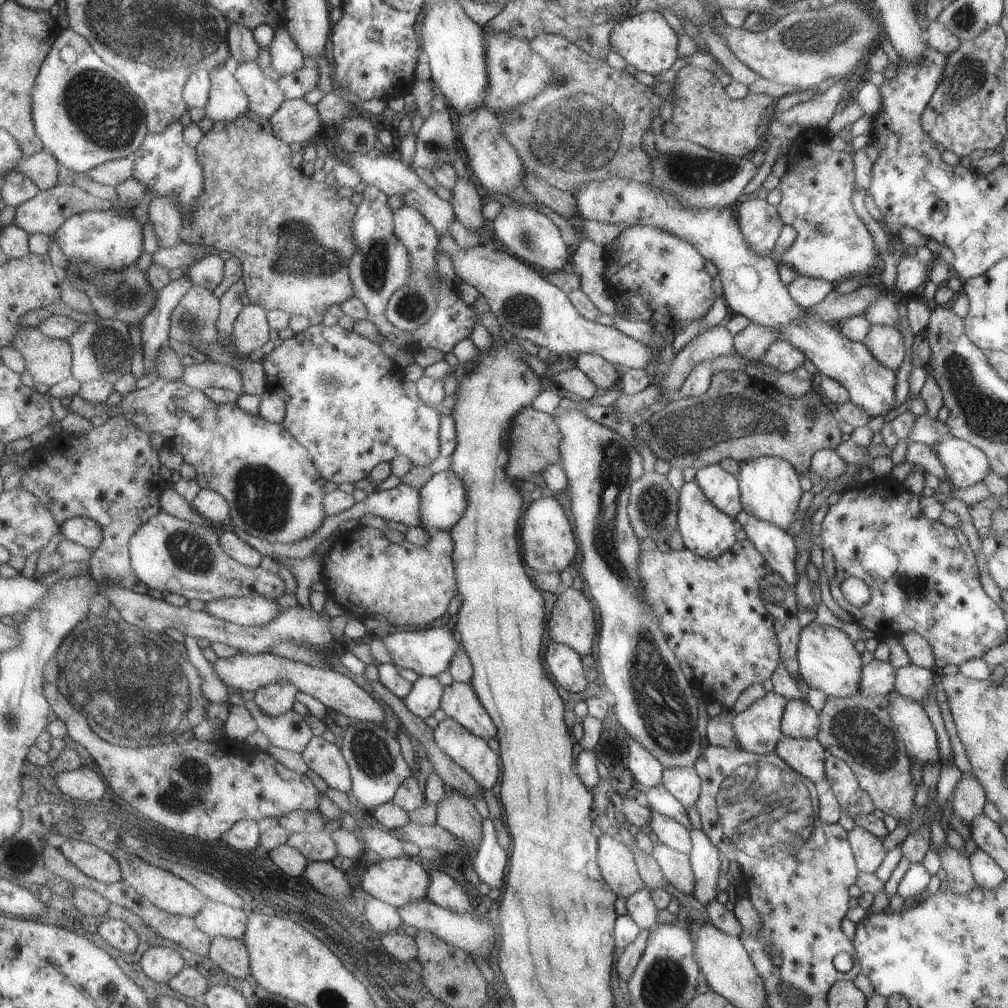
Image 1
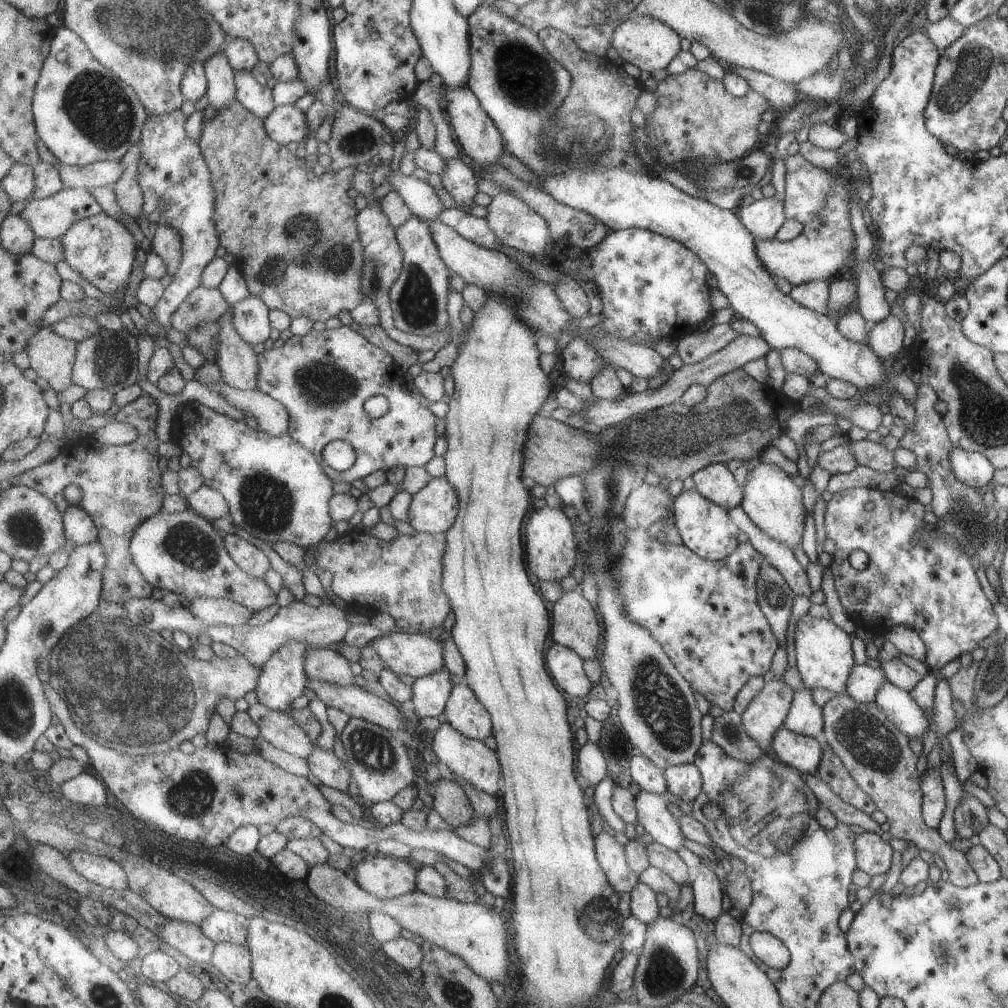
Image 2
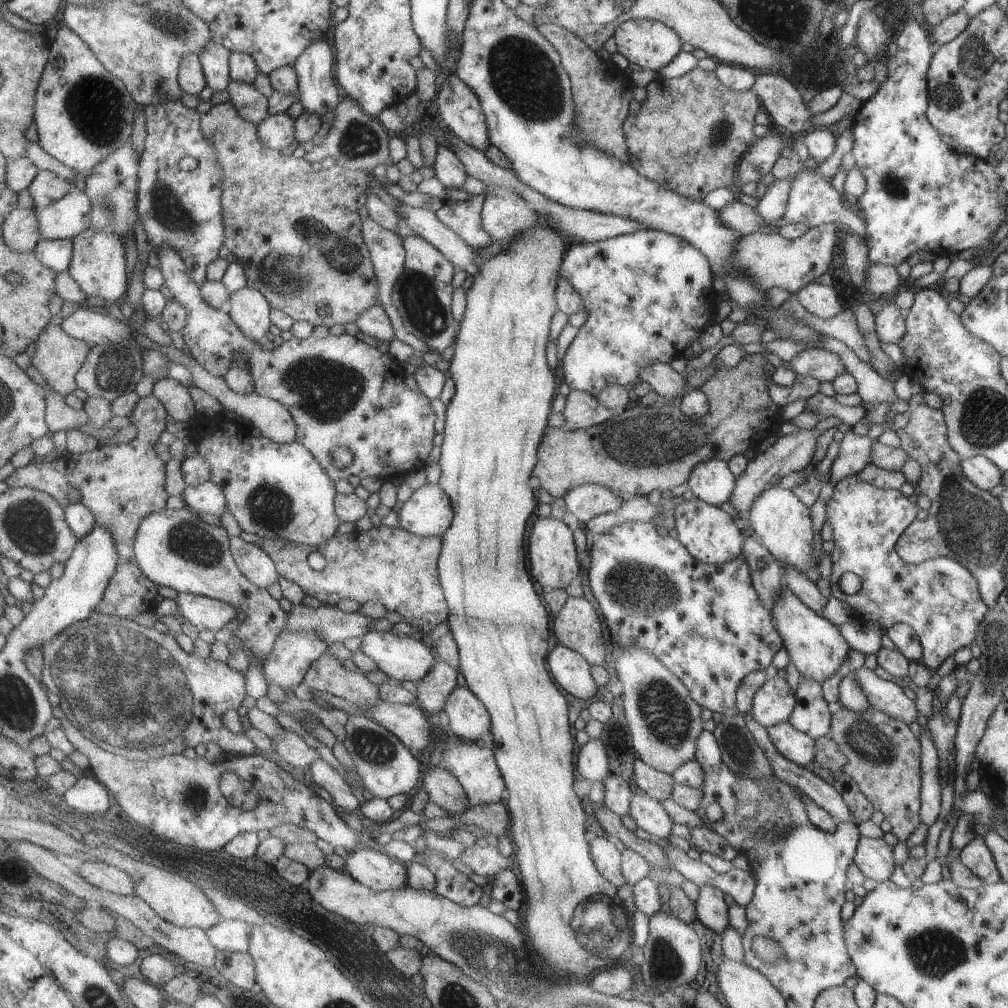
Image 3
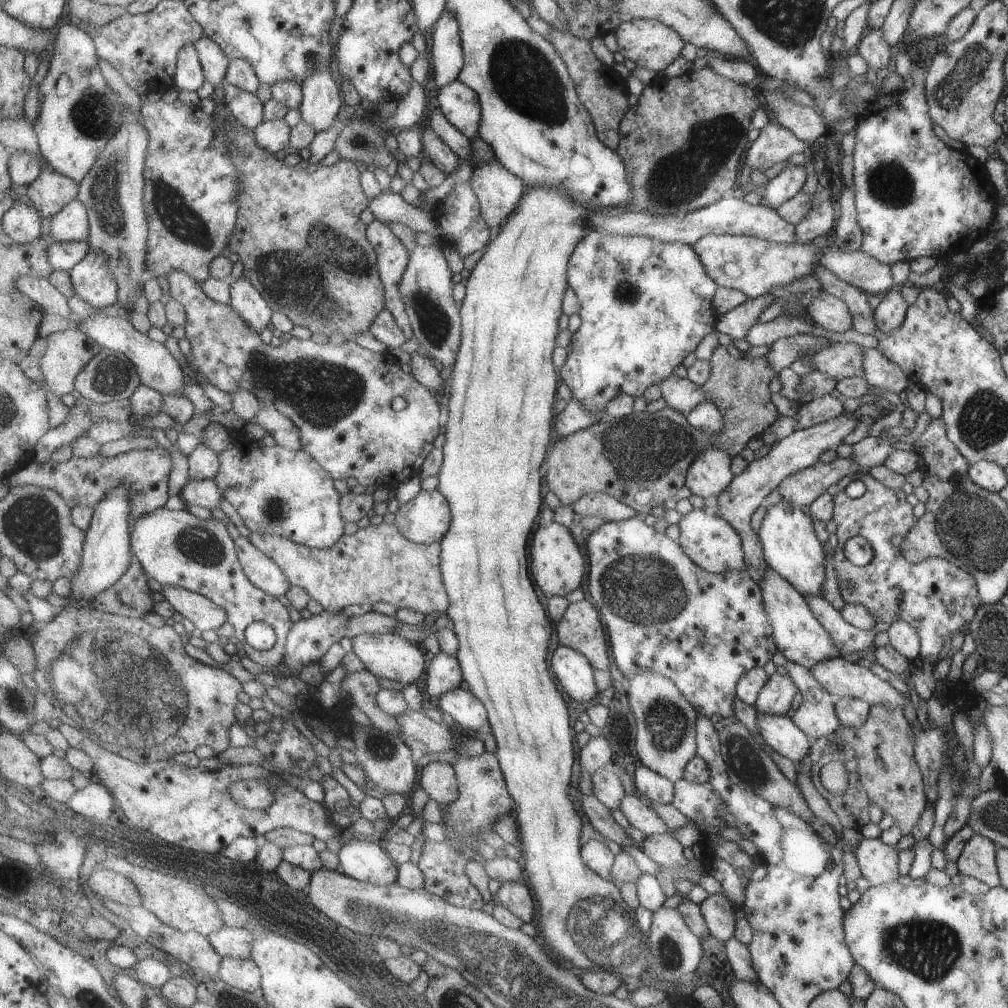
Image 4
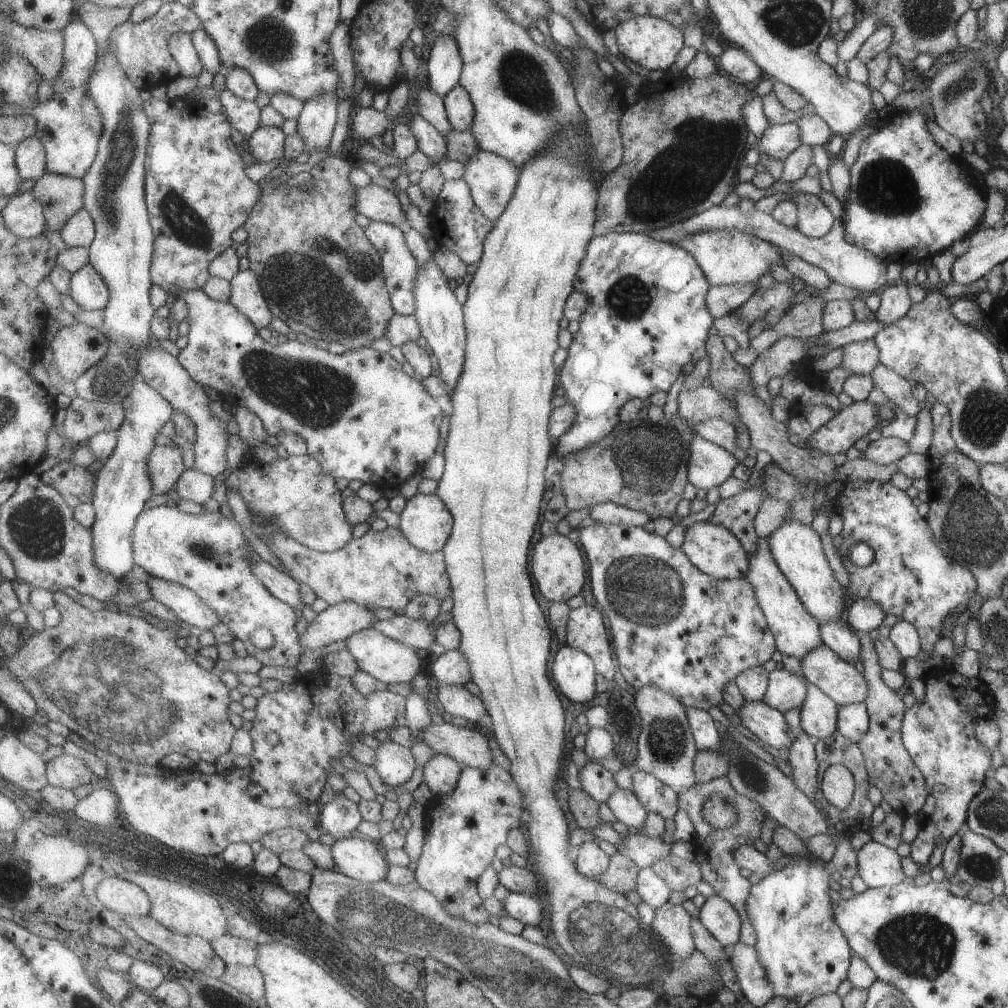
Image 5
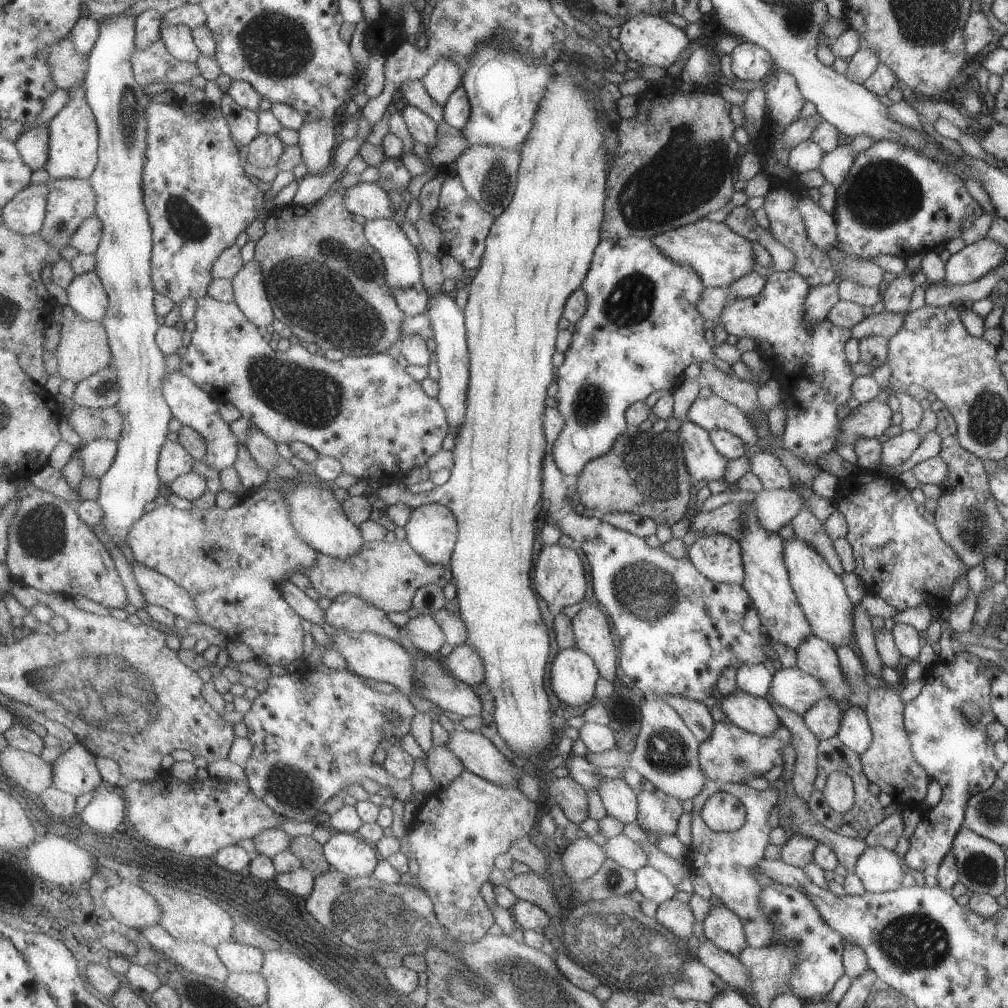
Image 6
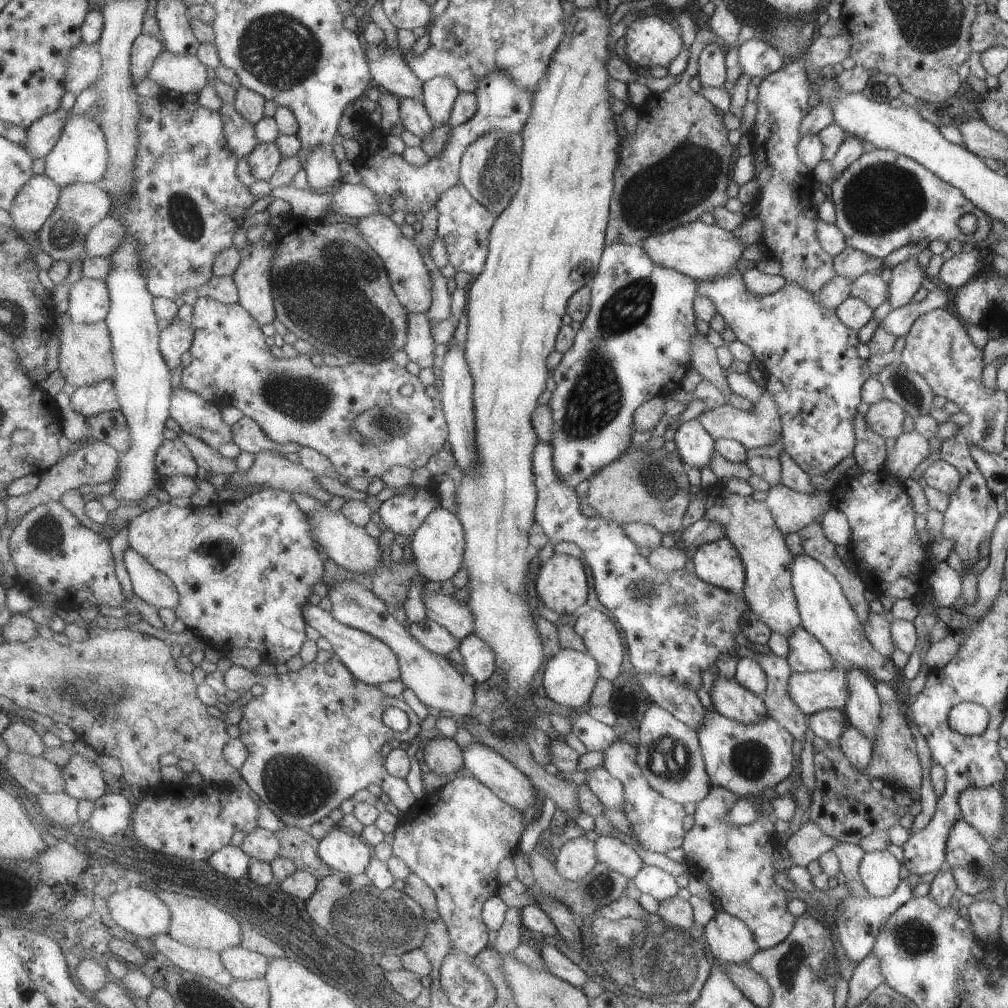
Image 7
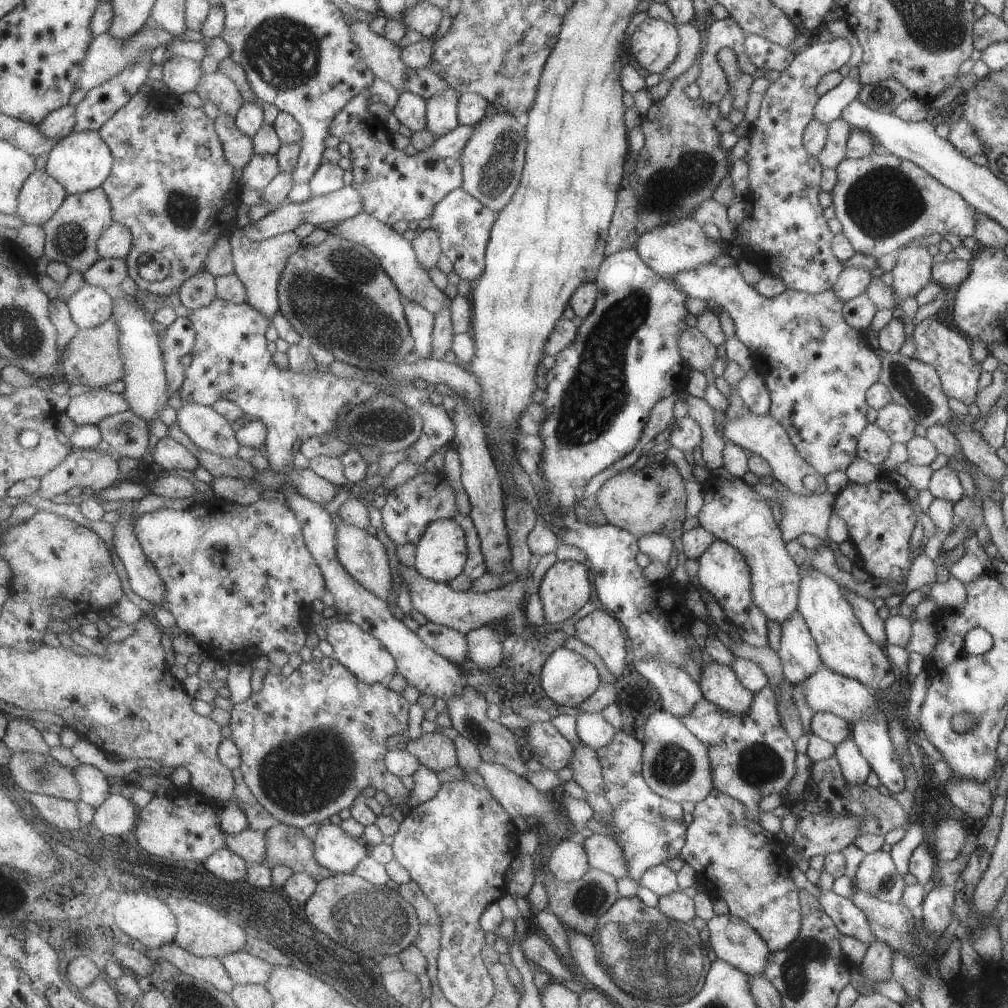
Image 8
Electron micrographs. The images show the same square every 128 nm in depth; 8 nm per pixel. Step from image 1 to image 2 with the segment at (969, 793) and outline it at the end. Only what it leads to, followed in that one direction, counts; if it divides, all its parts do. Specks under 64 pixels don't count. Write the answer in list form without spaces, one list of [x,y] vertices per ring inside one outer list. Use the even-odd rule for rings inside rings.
[[[967,794],[954,813],[955,829],[958,838],[976,841],[979,832],[989,825],[987,808],[976,797]]]

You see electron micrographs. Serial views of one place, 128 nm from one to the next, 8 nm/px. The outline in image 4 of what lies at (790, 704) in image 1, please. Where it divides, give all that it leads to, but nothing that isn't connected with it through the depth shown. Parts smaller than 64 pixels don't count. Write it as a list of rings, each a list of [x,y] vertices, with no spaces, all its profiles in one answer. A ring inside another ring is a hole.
[[[790,661],[785,668],[802,694],[802,702],[791,718],[796,727],[814,740],[837,732],[841,723],[835,705],[811,670]]]

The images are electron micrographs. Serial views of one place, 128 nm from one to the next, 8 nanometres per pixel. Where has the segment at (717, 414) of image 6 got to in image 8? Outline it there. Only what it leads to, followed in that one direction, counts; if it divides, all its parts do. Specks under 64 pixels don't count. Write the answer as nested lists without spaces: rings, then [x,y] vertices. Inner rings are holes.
[[[766,412],[764,416],[758,416],[755,413],[749,413],[748,416],[740,416],[739,418],[725,418],[723,421],[723,430],[718,431],[718,434],[724,438],[723,440],[730,440],[734,445],[740,445],[744,449],[752,451],[755,455],[762,456],[773,471],[774,480],[778,480],[784,484],[786,488],[790,488],[794,494],[801,496],[810,496],[810,494],[824,494],[827,488],[816,488],[814,492],[803,485],[803,477],[807,475],[820,478],[818,472],[804,458],[796,451],[796,448],[791,444],[790,438],[786,430],[782,427],[780,422],[776,422],[772,418],[770,412]]]

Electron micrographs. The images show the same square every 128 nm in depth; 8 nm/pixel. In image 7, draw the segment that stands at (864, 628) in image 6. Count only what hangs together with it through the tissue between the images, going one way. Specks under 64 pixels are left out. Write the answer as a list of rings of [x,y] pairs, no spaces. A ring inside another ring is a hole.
[[[812,522],[804,528],[798,530],[798,536],[802,540],[805,554],[818,560],[823,564],[840,582],[844,594],[847,596],[848,602],[854,608],[858,620],[862,622],[862,626],[868,622],[870,618],[871,606],[864,597],[864,590],[867,586],[861,579],[859,574],[854,574],[846,567],[844,561],[836,553],[836,544],[830,542],[822,530],[820,523]]]

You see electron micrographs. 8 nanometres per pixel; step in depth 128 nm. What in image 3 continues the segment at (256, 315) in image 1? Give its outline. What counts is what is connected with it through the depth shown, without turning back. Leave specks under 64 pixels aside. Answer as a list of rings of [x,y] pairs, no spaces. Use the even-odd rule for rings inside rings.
[[[248,286],[233,294],[231,315],[248,337],[262,341],[274,324],[272,307],[264,292]]]

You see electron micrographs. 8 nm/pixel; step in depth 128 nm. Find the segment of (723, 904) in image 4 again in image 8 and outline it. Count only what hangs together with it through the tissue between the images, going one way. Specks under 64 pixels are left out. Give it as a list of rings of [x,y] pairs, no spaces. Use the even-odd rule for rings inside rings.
[[[730,914],[715,915],[708,921],[707,928],[710,931],[710,939],[707,946],[714,950],[718,959],[728,962],[728,964],[738,968],[738,970],[746,975],[762,975],[771,951],[750,924]]]

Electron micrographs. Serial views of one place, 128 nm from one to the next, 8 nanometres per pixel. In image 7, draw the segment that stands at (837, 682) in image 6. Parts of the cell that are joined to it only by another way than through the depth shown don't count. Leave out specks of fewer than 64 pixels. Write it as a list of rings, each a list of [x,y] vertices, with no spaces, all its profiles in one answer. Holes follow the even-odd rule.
[[[803,626],[796,628],[787,640],[790,652],[788,652],[788,658],[785,659],[791,666],[791,672],[816,672],[836,668],[830,652]]]

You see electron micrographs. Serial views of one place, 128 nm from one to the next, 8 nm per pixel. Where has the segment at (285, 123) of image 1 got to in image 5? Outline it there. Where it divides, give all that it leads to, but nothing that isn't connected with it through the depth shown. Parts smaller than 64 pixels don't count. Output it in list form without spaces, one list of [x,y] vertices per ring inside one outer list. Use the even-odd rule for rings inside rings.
[[[263,126],[251,137],[252,152],[259,162],[285,161],[288,134],[283,128]]]

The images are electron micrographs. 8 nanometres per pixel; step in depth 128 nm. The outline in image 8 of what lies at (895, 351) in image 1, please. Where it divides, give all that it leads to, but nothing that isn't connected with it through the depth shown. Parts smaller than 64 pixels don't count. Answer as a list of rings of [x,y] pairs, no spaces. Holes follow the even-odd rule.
[[[918,240],[900,248],[898,260],[892,270],[894,276],[893,291],[899,303],[907,298],[916,297],[932,279],[933,257],[928,248],[921,246]]]

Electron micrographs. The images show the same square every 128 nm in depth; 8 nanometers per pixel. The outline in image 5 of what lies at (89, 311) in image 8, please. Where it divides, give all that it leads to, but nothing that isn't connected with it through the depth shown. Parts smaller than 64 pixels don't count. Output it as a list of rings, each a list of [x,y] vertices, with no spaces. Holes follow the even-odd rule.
[[[92,263],[74,273],[71,297],[86,311],[108,309],[112,292],[104,276]]]

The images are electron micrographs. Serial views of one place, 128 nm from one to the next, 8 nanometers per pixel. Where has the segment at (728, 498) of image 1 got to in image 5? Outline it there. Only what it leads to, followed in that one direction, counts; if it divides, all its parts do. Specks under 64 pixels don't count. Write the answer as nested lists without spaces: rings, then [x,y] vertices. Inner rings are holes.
[[[697,433],[691,442],[687,456],[688,480],[698,490],[720,487],[733,476],[738,461],[726,448],[709,442]]]

